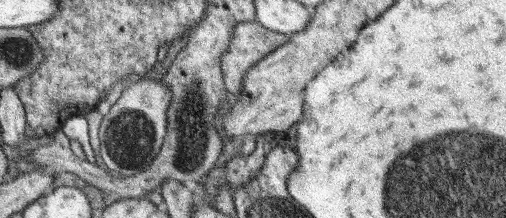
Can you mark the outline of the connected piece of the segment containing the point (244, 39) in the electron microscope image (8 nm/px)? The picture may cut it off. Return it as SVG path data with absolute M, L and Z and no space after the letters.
M259 21L236 25L230 47L222 57L226 88L231 90L233 96L240 95L244 89L244 77L250 68L290 40L287 34L267 29Z

